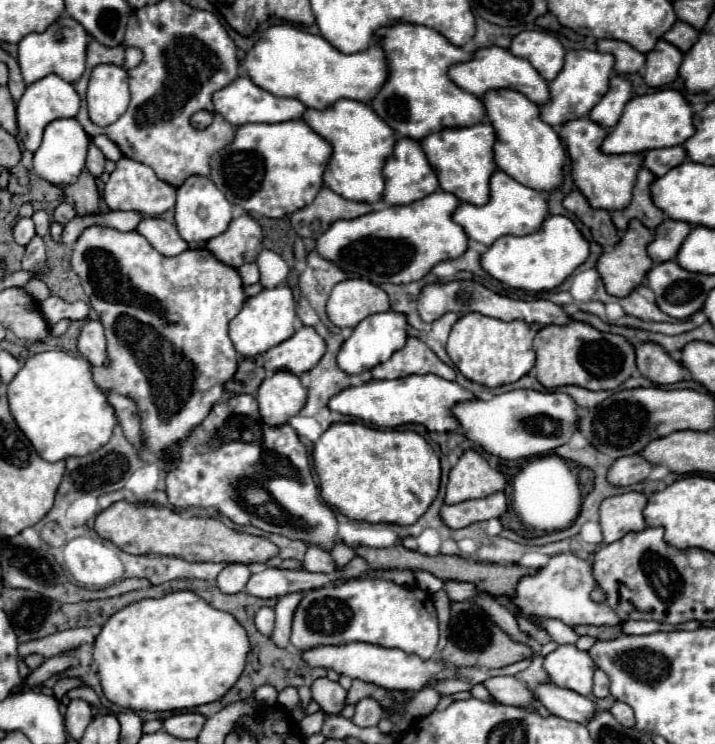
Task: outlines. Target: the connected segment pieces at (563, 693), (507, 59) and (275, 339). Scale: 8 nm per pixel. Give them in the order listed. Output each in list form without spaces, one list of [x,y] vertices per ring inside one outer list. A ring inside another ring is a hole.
[[[554,683],[536,687],[534,695],[552,715],[558,715],[566,721],[588,723],[590,719],[594,719],[594,715],[598,715],[596,703],[592,699],[578,695],[576,691],[570,689],[562,689]]]
[[[500,47],[478,49],[474,59],[470,59],[466,63],[452,65],[448,75],[460,89],[464,89],[476,97],[484,97],[486,91],[492,91],[492,89],[514,89],[514,91],[526,95],[530,101],[534,101],[540,107],[550,101],[548,81],[542,79],[542,75],[538,75],[538,71],[534,71],[534,67],[530,67],[530,61],[510,55],[510,51],[500,49]]]
[[[278,285],[274,289],[262,289],[258,295],[248,297],[242,311],[230,321],[230,339],[234,343],[234,349],[242,357],[256,357],[270,347],[276,347],[278,343],[286,341],[290,335],[294,335],[294,321],[296,321],[296,303],[292,297],[290,287]]]

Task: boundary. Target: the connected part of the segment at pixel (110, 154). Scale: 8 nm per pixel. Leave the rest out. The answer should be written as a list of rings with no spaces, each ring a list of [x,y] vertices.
[[[96,135],[92,137],[92,143],[104,153],[106,159],[110,161],[118,161],[122,157],[122,151],[118,151],[118,145],[114,141],[110,141],[106,135]]]

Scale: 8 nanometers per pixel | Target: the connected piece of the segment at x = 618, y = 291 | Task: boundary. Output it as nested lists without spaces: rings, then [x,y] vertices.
[[[634,219],[626,237],[616,245],[616,249],[600,257],[598,271],[610,295],[626,297],[644,283],[646,271],[652,267],[652,259],[646,255],[646,247],[652,241],[654,233]]]

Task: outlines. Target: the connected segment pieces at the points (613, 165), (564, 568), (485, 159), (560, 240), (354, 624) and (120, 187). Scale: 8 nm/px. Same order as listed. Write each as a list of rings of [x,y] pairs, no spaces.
[[[574,119],[564,123],[560,137],[566,141],[568,155],[572,159],[572,175],[574,183],[586,195],[594,209],[616,211],[618,207],[626,207],[630,203],[630,191],[634,187],[634,179],[638,169],[642,167],[642,155],[606,155],[600,151],[602,141],[606,139],[606,129],[598,127],[592,119]]]
[[[560,553],[560,555],[550,557],[548,565],[538,569],[536,575],[522,577],[510,601],[532,623],[544,621],[544,619],[560,619],[562,623],[570,627],[574,625],[618,625],[620,623],[618,615],[614,615],[614,611],[610,611],[606,603],[592,601],[590,595],[594,587],[598,587],[598,583],[594,583],[590,561],[580,559],[574,553]]]
[[[478,123],[472,127],[442,129],[432,133],[422,139],[422,147],[444,191],[456,195],[464,203],[482,205],[486,203],[486,195],[490,195],[490,175],[496,171],[494,139],[494,127],[490,123]]]
[[[550,215],[542,223],[542,229],[524,235],[504,235],[482,255],[482,267],[498,281],[526,291],[550,291],[562,285],[578,265],[582,265],[590,255],[590,243],[580,233],[576,223],[564,215]]]
[[[354,579],[336,587],[320,587],[304,593],[294,611],[292,645],[300,651],[366,641],[380,647],[398,647],[428,659],[438,643],[438,617],[432,595],[420,587],[398,587],[386,579]]]
[[[122,157],[116,163],[116,171],[110,173],[110,179],[104,189],[104,201],[108,203],[108,207],[112,211],[138,211],[142,215],[154,217],[154,215],[160,215],[174,207],[176,189],[172,185],[168,185],[166,181],[158,179],[156,173],[148,165]]]

